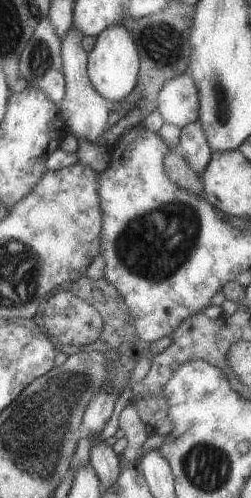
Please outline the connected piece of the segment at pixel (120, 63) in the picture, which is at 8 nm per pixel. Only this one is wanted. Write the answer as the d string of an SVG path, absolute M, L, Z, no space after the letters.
M116 24L97 37L95 48L89 52L88 76L94 88L110 102L122 102L132 90L138 87L141 58L135 37L124 24Z

